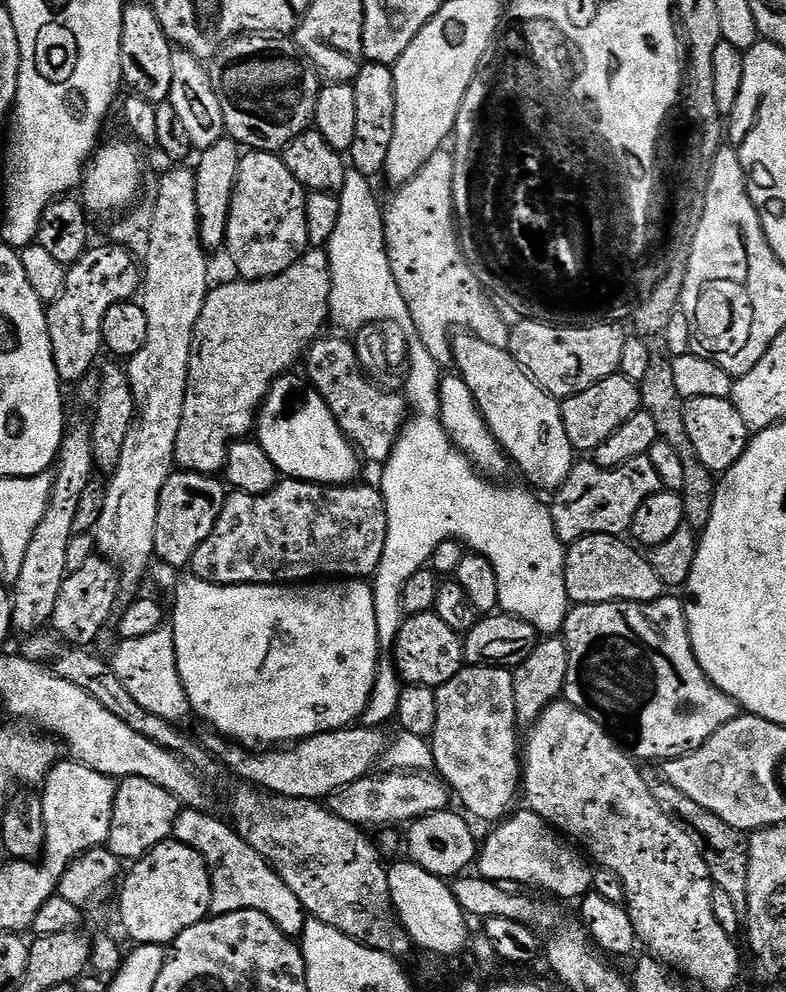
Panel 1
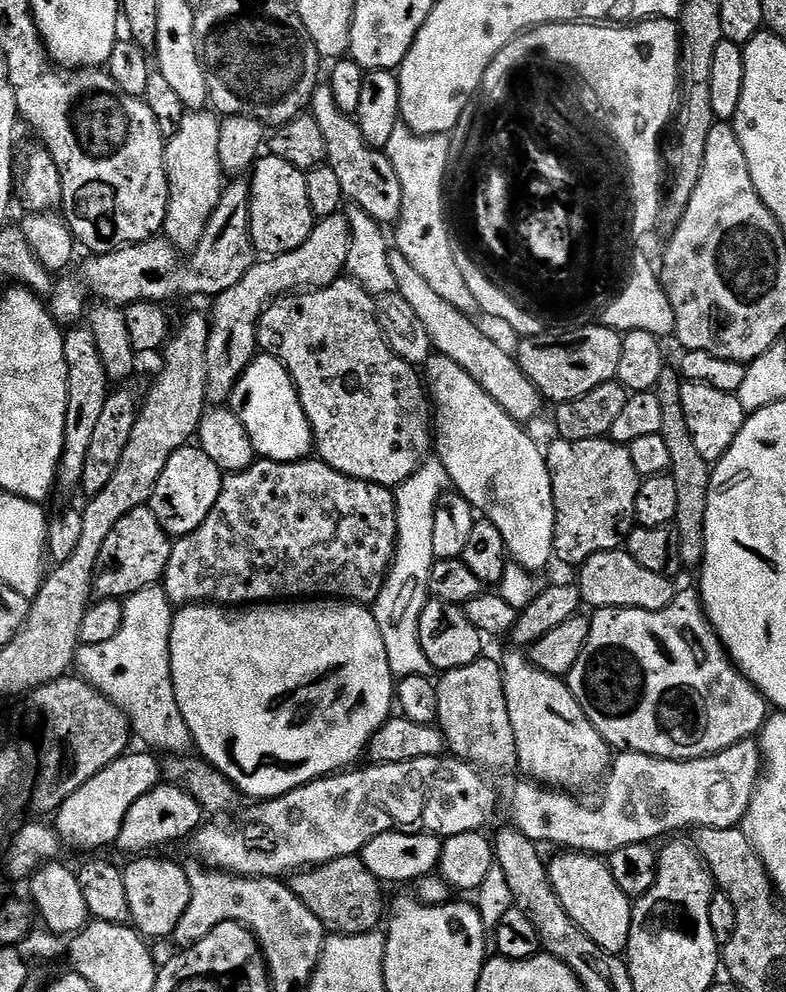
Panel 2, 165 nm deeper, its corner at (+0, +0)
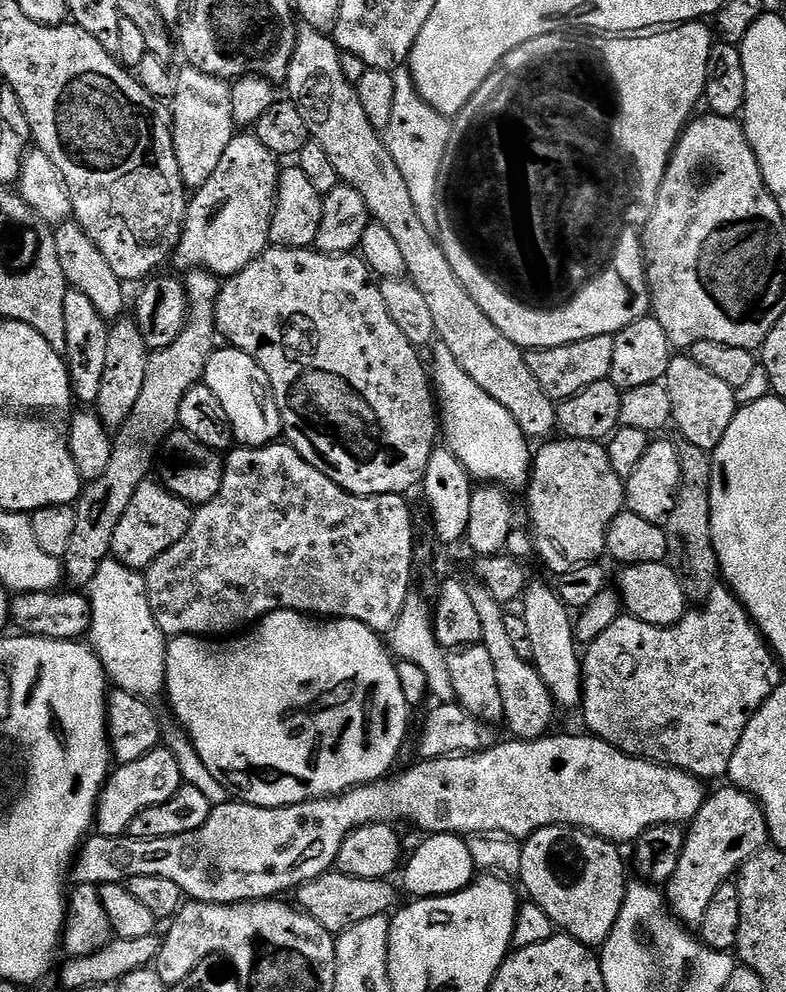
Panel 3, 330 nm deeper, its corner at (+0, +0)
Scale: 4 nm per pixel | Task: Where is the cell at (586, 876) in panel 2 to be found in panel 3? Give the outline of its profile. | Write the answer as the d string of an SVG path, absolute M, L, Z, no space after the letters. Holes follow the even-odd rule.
M553 826L540 828L533 836L523 841L522 866L518 877L519 883L524 883L528 891L527 899L531 903L542 906L546 914L550 914L550 922L556 924L563 935L572 936L578 942L596 950L609 943L620 922L620 911L626 903L630 887L628 876L624 873L626 860L620 857L621 849L611 840L604 840L600 836L593 836L583 828L566 828Z

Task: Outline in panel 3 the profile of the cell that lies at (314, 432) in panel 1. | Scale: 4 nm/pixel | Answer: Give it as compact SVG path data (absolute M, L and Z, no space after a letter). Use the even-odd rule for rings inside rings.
M231 346L217 347L216 351L210 354L210 362L206 362L202 383L214 390L218 402L222 402L222 410L226 410L226 418L230 418L237 445L261 448L281 439L284 431L282 414L278 410L270 378L266 370L262 370L262 366L258 366L258 362L250 358L250 354Z

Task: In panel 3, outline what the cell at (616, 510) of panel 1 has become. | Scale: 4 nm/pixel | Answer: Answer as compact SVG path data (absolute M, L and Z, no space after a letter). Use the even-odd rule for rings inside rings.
M556 439L535 449L526 493L535 555L550 571L563 574L580 564L597 563L605 555L610 522L626 508L626 482L614 474L601 441Z

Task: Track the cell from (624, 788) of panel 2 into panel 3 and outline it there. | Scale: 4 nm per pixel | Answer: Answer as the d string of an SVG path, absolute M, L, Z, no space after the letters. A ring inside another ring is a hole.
M545 734L538 740L517 740L508 738L508 741L497 742L492 748L485 752L473 752L458 756L447 756L441 760L421 759L420 764L405 770L401 776L393 775L391 778L376 781L375 784L363 784L361 788L351 788L348 792L341 792L339 796L320 796L317 800L307 800L301 804L287 804L281 808L263 808L243 802L229 802L218 804L213 807L210 818L198 830L190 830L190 834L174 834L174 838L134 838L130 835L122 836L101 836L92 834L81 844L76 851L76 858L72 861L70 869L70 880L73 885L78 884L127 884L134 878L149 876L150 878L170 878L183 890L189 901L197 900L207 904L240 904L244 900L266 900L279 897L280 892L291 893L293 890L305 884L308 880L318 878L323 872L329 871L335 865L338 858L338 850L342 850L342 842L348 834L356 828L367 824L386 824L397 822L396 820L409 820L421 828L421 833L435 834L437 832L451 832L453 834L503 834L508 838L527 838L533 836L540 828L563 826L566 828L583 828L591 832L593 836L600 836L604 840L611 840L617 846L624 846L624 843L635 842L648 828L656 824L678 824L687 825L697 814L706 799L705 785L697 777L691 776L680 768L670 768L666 764L658 764L654 760L646 760L639 756L628 756L622 750L618 750L613 744L607 744L598 736L583 734L584 736L552 736Z

